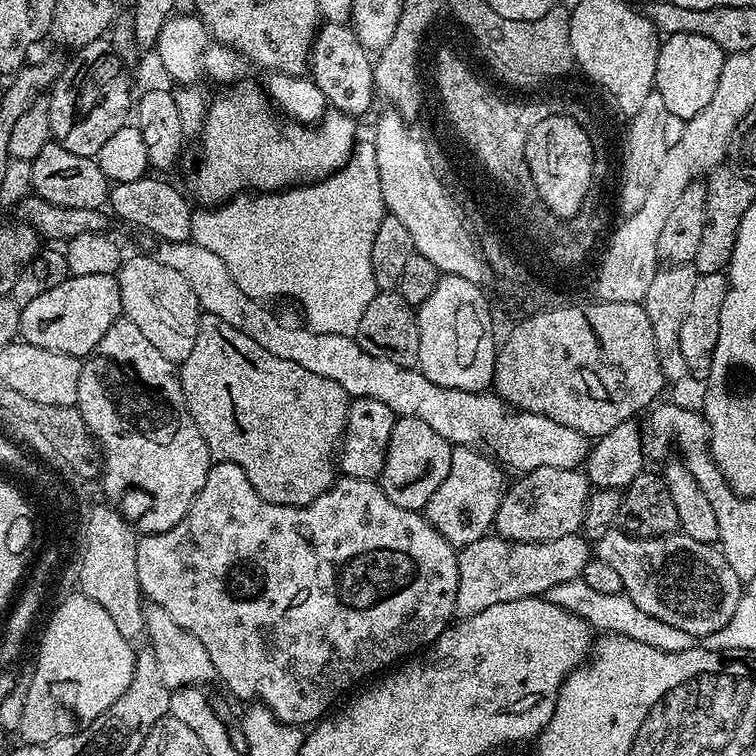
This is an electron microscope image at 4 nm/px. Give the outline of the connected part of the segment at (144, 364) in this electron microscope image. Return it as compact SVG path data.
M123 318L116 320L114 326L110 326L110 330L106 330L106 334L102 334L102 342L98 342L98 346L94 346L91 355L80 365L78 398L75 407L79 408L86 426L92 431L92 437L100 445L102 475L99 477L98 484L102 489L103 499L117 512L124 515L129 524L135 527L137 533L165 532L174 526L178 526L178 522L182 522L182 518L186 518L186 514L190 510L194 498L198 498L202 486L206 486L208 471L212 468L214 461L208 452L208 447L198 430L198 426L194 422L194 418L190 414L190 410L184 404L184 395L182 394L177 365L171 364L166 358L162 358L162 353L142 335L142 330L138 330L138 326L134 326L134 322Z

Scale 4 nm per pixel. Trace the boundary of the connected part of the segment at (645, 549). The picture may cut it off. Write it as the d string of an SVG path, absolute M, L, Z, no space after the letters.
M609 530L601 532L594 540L595 559L606 562L622 577L624 595L631 598L638 610L646 610L650 618L658 618L658 622L666 622L693 638L703 638L722 630L734 618L738 610L738 602L742 595L742 581L734 570L730 570L730 562L726 562L719 547L702 542L694 542L694 538L683 534L670 536L629 536L627 532Z

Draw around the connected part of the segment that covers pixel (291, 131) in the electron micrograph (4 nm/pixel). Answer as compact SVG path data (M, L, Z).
M241 78L225 87L221 91L224 93L207 105L199 133L204 153L196 176L201 205L219 206L245 189L275 192L324 180L345 164L358 143L357 121L345 112L325 111L318 126L299 122L279 124L267 91L248 79Z

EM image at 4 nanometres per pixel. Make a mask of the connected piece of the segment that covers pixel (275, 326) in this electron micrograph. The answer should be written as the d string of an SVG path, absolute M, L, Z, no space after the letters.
M162 240L155 246L156 260L178 270L186 282L190 282L201 309L207 315L222 318L222 322L234 326L234 330L242 330L242 334L254 338L254 342L270 350L270 354L298 362L298 366L306 366L306 370L322 374L322 378L330 378L330 382L338 382L338 386L348 391L349 397L378 398L378 402L390 406L397 417L422 418L426 426L438 430L449 444L483 450L501 465L517 468L520 474L538 470L538 466L558 466L558 470L579 469L588 459L589 437L570 426L562 426L562 422L554 422L554 418L510 410L510 405L492 390L467 392L438 386L438 382L430 382L430 378L416 368L398 366L385 356L363 348L353 337L315 332L308 327L299 311L291 312L284 308L275 312L272 309L275 307L238 290L238 282L230 278L226 262L222 262L214 250L206 250L206 246L198 246L191 240Z

